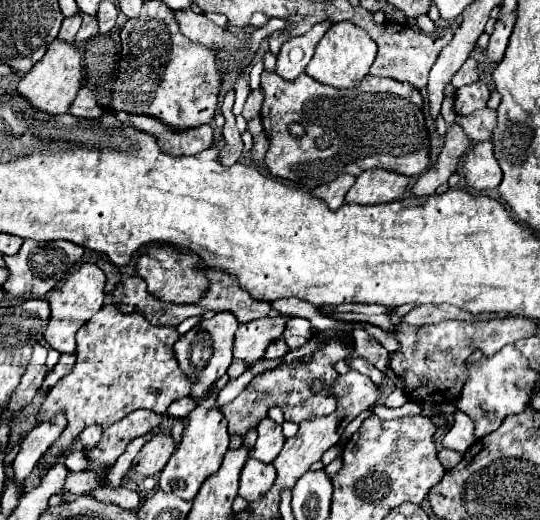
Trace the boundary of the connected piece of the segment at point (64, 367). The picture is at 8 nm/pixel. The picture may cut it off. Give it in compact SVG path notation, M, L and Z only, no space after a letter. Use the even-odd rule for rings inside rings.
M62 354L60 362L54 366L52 372L48 372L48 376L44 378L44 384L40 388L40 392L48 392L60 378L64 378L68 372L72 372L74 368L74 354Z

